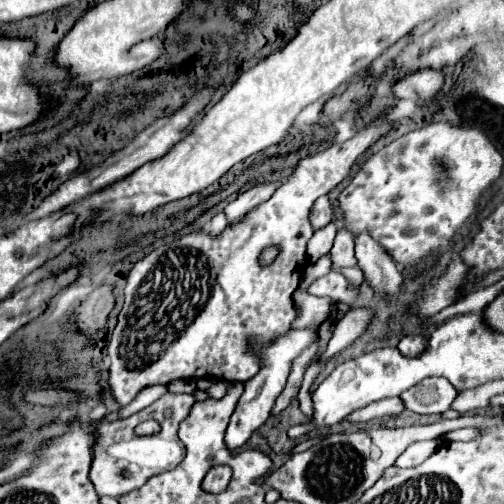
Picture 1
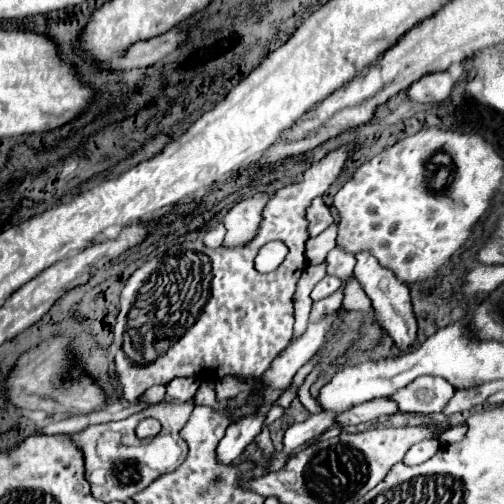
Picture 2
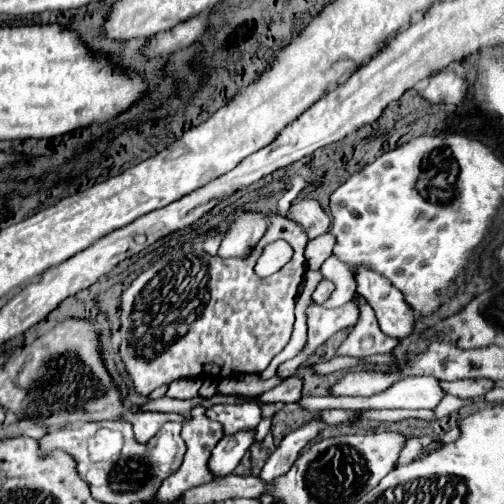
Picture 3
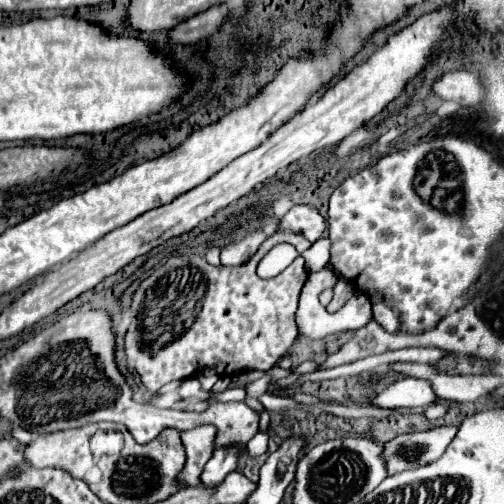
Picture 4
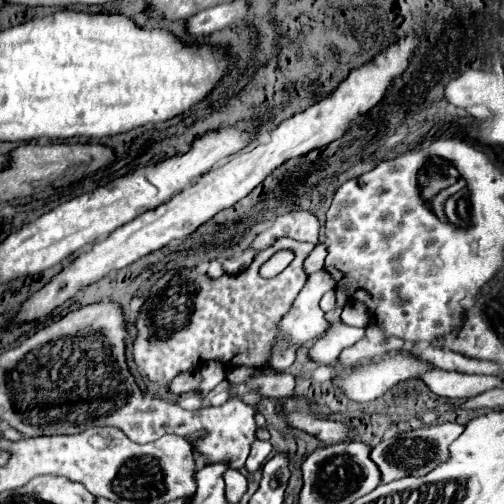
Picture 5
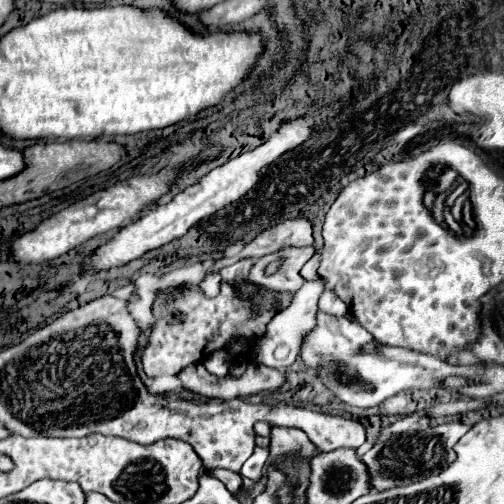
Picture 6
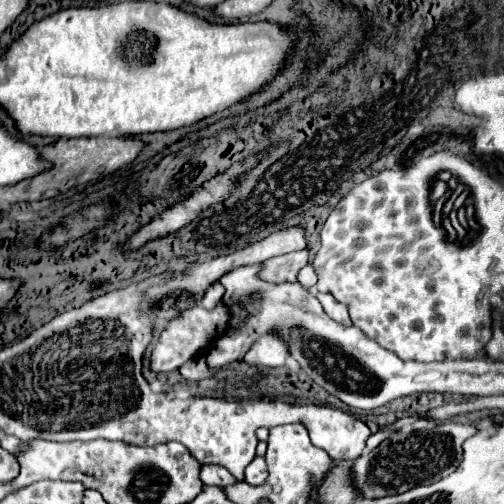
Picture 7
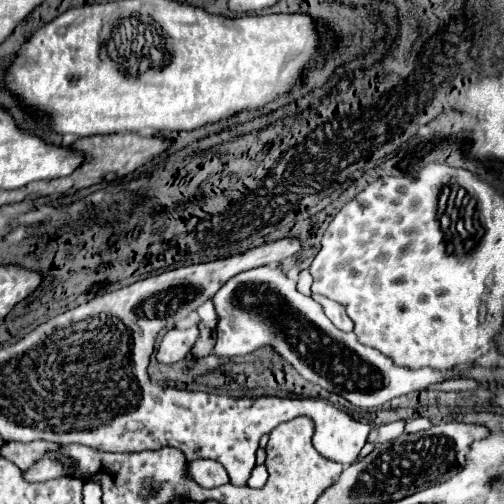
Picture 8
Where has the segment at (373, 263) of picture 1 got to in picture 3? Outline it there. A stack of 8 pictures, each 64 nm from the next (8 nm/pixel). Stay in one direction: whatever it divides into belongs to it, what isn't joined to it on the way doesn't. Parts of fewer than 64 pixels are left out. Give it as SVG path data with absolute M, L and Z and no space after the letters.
M358 266L354 270L358 292L374 308L380 328L396 340L404 340L416 326L414 312L404 294L392 286L392 282L372 270L370 266Z

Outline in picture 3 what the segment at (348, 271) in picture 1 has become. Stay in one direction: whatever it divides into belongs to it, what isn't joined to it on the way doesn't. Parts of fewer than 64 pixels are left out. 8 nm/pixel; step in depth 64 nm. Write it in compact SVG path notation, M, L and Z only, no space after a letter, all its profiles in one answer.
M358 292L352 298L360 310L360 318L354 326L354 330L348 334L348 338L342 342L338 348L338 356L356 356L356 358L366 358L372 354L388 354L398 346L398 340L392 340L386 336L374 316L374 310L370 308L368 300L360 296Z

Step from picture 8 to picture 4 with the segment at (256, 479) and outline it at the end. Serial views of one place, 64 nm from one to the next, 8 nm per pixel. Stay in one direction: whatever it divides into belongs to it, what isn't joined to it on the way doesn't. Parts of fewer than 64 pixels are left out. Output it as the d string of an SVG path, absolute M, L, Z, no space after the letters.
M258 432L246 446L250 456L260 456L268 450L268 432Z

